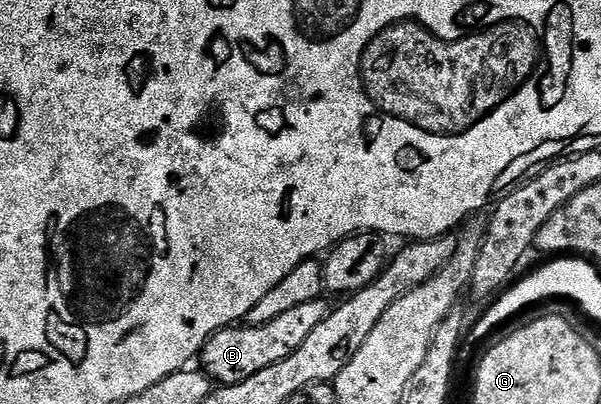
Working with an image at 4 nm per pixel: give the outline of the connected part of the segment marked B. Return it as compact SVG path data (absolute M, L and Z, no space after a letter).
M322 298L303 302L299 306L294 306L292 310L279 314L279 318L263 322L263 326L246 323L244 326L220 328L201 347L200 367L210 381L221 386L247 382L247 378L259 374L259 370L267 370L267 366L275 366L275 362L291 358L291 354L295 354L295 350L303 346L303 341L311 335L311 330L315 330L315 326L319 326L319 322L323 322L323 318L329 316L331 304L328 304L327 300Z

